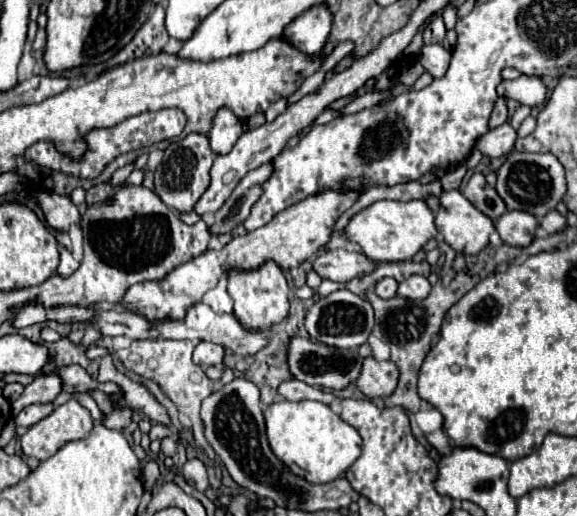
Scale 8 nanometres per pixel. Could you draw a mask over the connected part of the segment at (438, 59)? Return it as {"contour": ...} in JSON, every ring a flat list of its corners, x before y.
{"contour":[[423,45,417,57,417,61,425,67,425,71,429,71,435,79,445,75,449,67,449,59,451,59,451,51,447,51,443,45]]}

